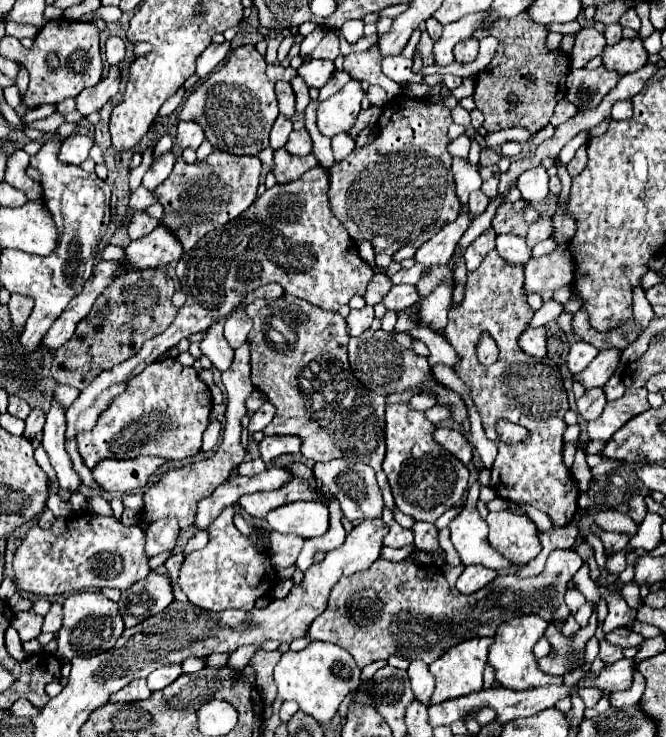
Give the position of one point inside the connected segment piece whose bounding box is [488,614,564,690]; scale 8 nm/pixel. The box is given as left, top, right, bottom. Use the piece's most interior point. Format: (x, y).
(511, 654)

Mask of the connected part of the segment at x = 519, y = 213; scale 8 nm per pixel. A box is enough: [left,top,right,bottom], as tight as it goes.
[492,200,528,236]

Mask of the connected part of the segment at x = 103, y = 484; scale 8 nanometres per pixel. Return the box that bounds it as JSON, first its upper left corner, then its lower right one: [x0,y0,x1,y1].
[94,456,164,494]

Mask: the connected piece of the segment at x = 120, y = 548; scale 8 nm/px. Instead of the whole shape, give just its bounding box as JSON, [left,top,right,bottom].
[14,514,150,596]

